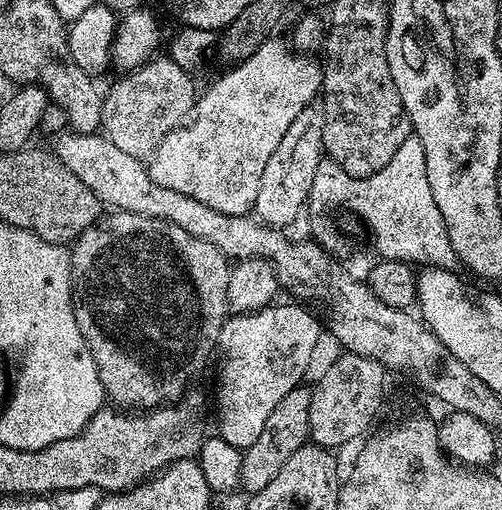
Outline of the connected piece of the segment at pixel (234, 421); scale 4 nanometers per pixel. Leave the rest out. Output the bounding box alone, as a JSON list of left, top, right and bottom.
[217,304,324,452]

